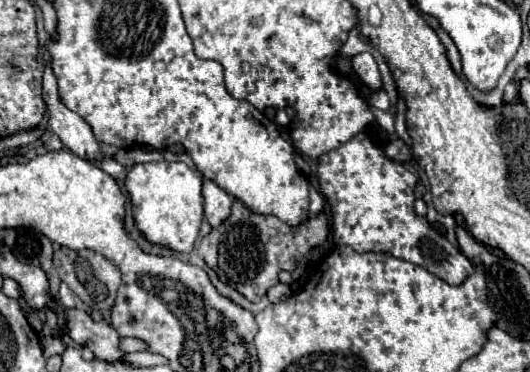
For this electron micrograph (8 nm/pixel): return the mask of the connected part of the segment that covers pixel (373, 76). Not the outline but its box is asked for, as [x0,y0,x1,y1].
[352,53,382,91]

